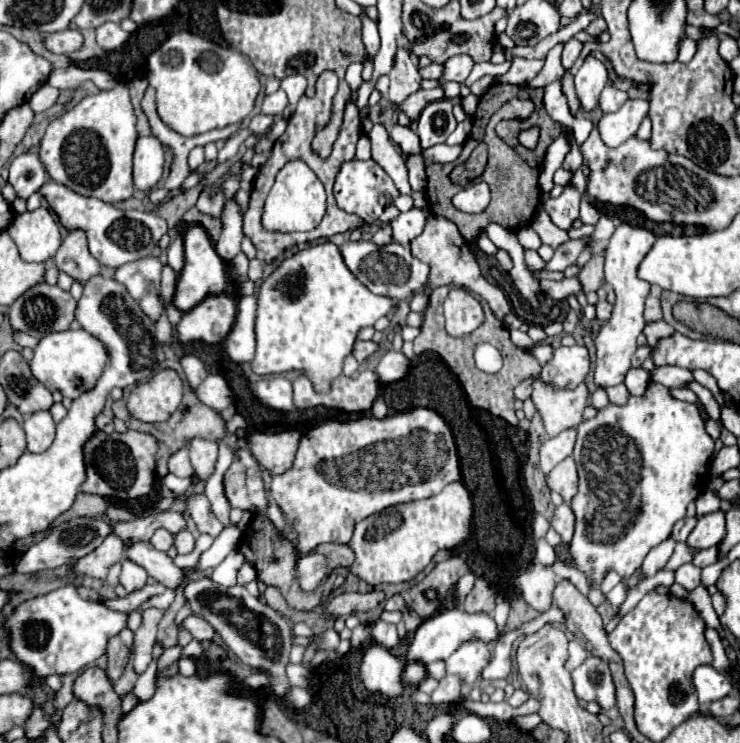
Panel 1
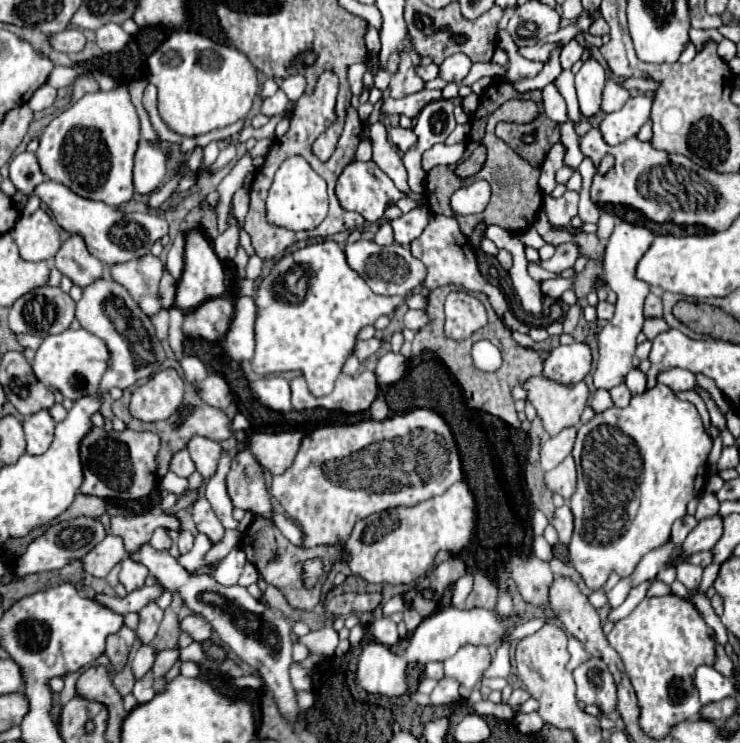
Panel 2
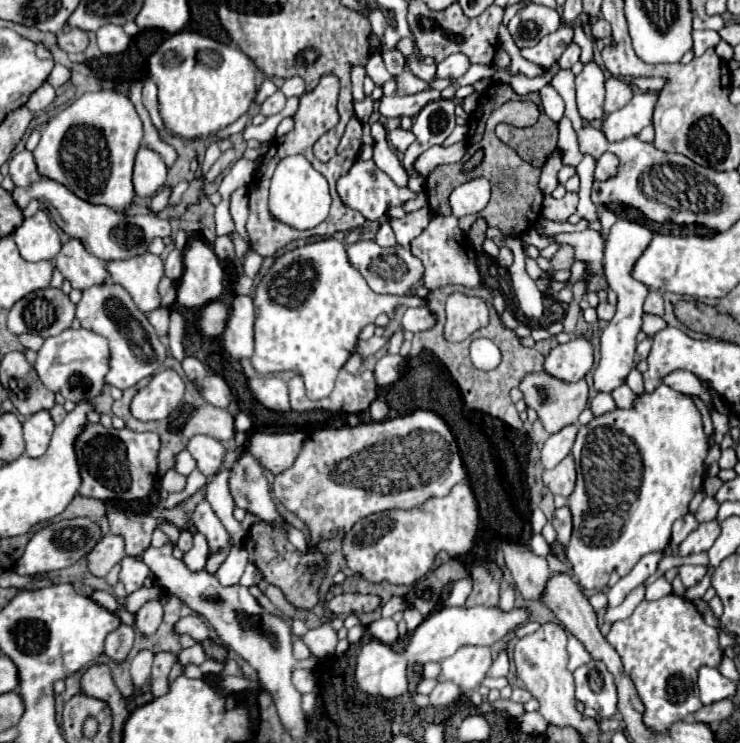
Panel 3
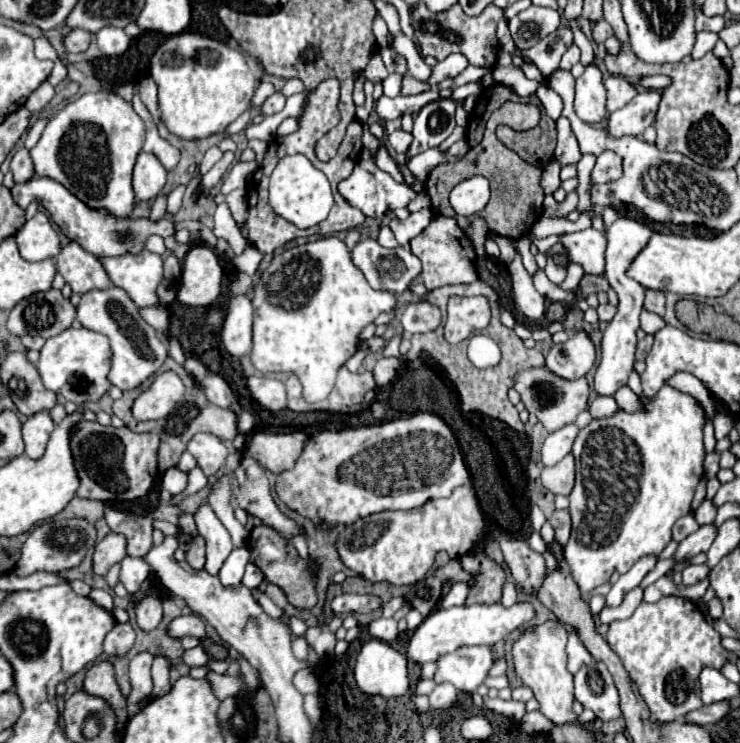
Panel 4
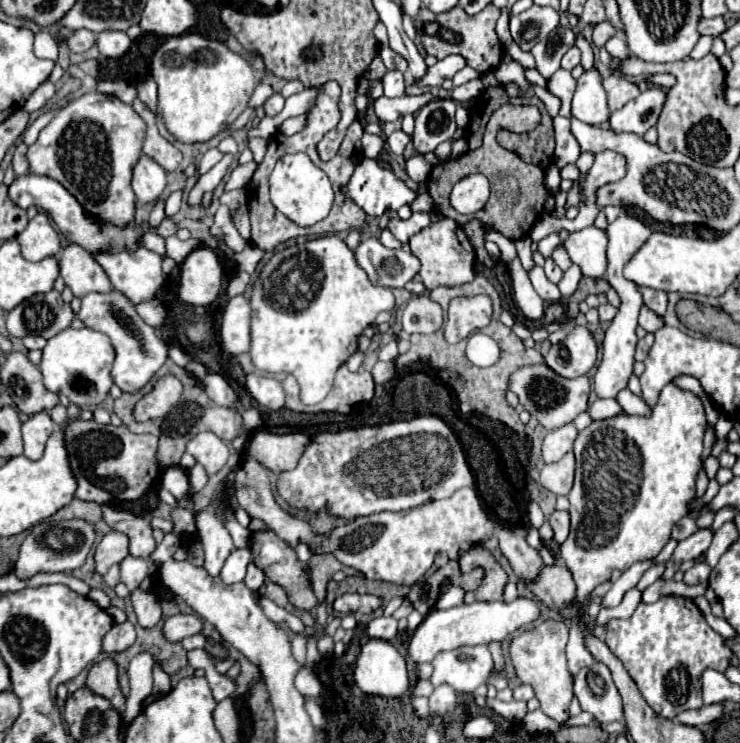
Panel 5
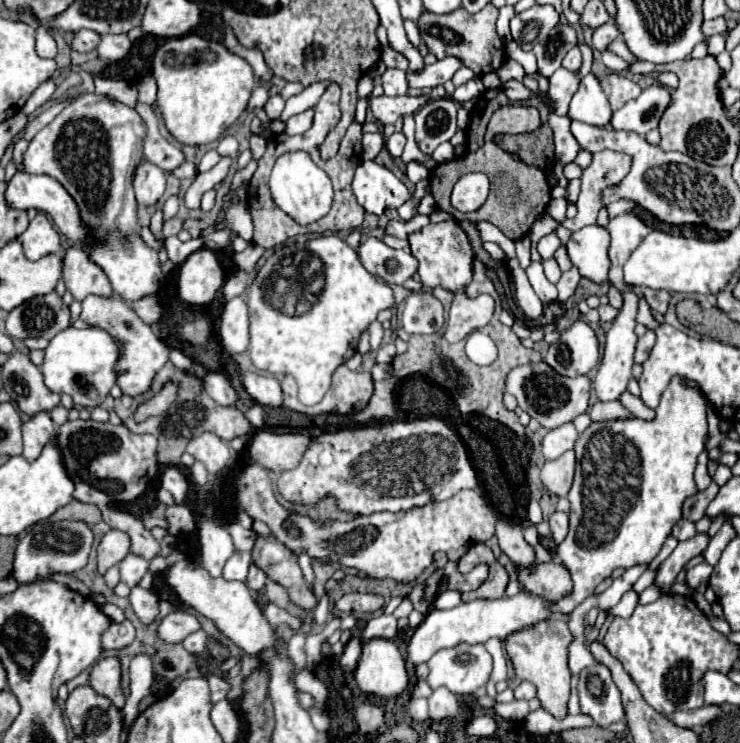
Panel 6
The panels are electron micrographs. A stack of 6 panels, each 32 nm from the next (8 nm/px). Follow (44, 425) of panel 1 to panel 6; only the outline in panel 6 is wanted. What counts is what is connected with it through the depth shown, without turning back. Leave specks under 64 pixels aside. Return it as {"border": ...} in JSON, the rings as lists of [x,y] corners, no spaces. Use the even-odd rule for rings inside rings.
{"border":[[[40,412],[32,416],[26,424],[22,424],[22,436],[24,436],[24,452],[22,456],[26,460],[36,460],[42,454],[42,448],[48,444],[48,440],[56,434],[56,424],[48,416],[48,412]]]}

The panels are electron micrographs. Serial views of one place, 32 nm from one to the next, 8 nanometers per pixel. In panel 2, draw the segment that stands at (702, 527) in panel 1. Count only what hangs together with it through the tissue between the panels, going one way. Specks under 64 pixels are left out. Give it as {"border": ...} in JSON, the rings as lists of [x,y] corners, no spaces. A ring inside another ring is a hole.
{"border":[[[720,514],[700,520],[698,526],[684,540],[686,554],[694,554],[694,552],[700,552],[700,550],[712,548],[720,540],[720,534],[724,534],[722,522],[724,522],[724,518]]]}

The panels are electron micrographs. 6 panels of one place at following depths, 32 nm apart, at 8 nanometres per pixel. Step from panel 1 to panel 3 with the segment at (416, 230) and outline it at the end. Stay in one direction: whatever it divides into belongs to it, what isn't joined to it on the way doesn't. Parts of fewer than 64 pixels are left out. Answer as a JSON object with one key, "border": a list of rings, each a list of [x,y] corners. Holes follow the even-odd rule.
{"border":[[[424,206],[416,212],[410,212],[406,214],[406,218],[400,218],[400,220],[390,220],[390,226],[396,234],[396,242],[398,244],[410,244],[430,222],[430,208]]]}

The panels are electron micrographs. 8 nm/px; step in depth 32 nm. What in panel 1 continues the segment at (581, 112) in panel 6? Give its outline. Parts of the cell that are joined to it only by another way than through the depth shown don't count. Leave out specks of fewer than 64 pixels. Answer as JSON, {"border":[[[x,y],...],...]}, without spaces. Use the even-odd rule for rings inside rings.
{"border":[[[588,56],[582,68],[578,70],[578,74],[574,76],[576,94],[584,110],[592,110],[598,106],[598,96],[604,90],[606,82],[608,82],[606,66],[598,58]]]}

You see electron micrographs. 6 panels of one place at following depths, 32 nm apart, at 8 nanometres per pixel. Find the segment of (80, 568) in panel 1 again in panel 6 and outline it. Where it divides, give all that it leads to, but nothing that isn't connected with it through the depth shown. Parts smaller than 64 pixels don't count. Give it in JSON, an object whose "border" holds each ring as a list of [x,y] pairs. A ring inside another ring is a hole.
{"border":[[[110,530],[98,544],[98,572],[104,574],[110,566],[118,564],[130,552],[130,538],[126,532]]]}

